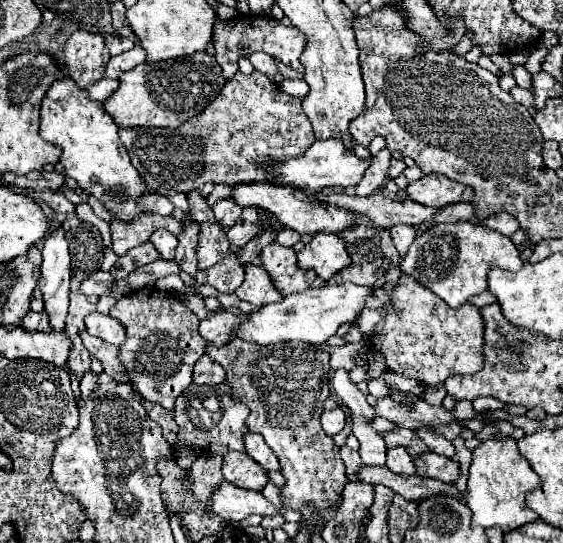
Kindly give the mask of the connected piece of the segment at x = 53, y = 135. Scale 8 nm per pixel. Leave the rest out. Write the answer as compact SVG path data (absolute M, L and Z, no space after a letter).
M70 77L54 81L44 95L40 111L40 137L62 149L60 163L64 165L64 173L76 179L84 195L94 195L112 213L112 217L122 223L130 223L144 213L136 199L144 195L146 183L130 163L126 147L118 137L118 125L102 109L102 105L88 99L88 95Z

